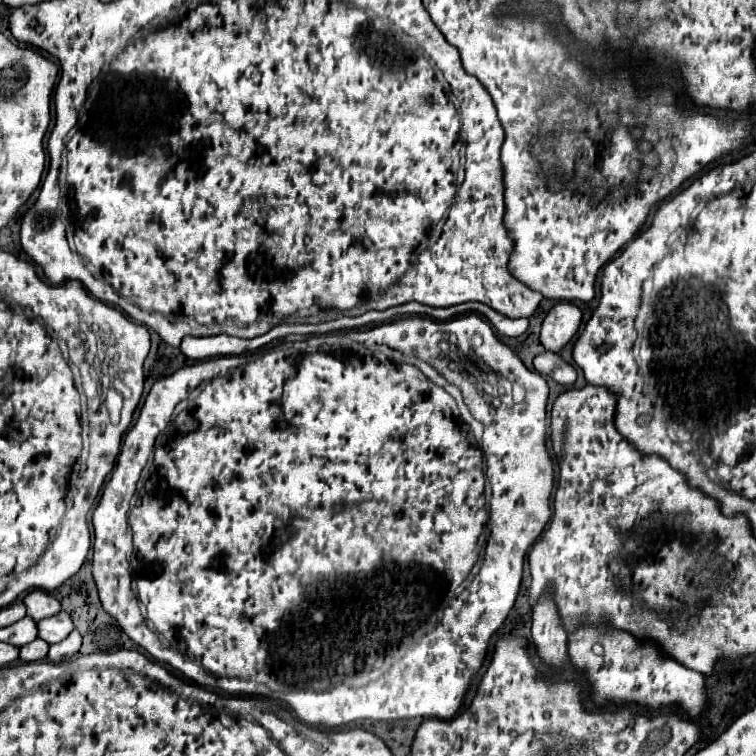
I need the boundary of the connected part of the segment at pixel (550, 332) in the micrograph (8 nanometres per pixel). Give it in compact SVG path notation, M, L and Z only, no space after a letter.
M571 302L555 304L541 324L541 344L549 352L559 352L579 330L581 310Z

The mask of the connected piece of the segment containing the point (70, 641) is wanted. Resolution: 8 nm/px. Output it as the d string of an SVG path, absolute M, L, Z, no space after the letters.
M73 630L63 642L57 642L49 648L49 660L51 662L63 662L63 660L69 660L71 656L75 656L81 648L81 634L77 630Z

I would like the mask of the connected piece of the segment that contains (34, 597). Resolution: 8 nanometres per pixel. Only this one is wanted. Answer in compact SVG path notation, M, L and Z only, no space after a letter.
M31 590L23 598L23 604L27 608L27 616L33 618L35 622L39 622L39 620L43 620L47 616L53 616L53 614L57 614L61 610L61 604L43 590Z

